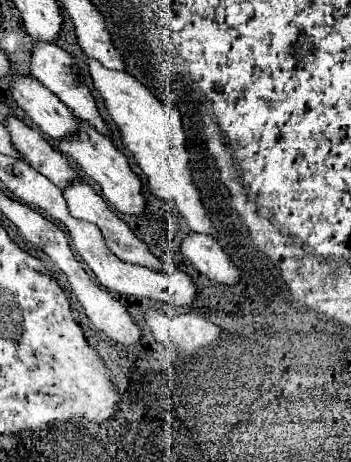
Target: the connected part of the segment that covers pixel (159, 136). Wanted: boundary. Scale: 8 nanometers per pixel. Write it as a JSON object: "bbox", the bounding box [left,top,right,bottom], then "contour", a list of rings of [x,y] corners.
{"bbox":[89,60,217,236],"contour":[[[89,60],[89,72],[93,78],[93,86],[101,92],[107,112],[111,120],[117,124],[121,132],[121,140],[127,150],[135,156],[137,164],[141,166],[143,174],[149,180],[149,188],[155,196],[173,204],[179,214],[185,218],[189,228],[199,234],[217,236],[217,230],[211,224],[209,212],[201,202],[201,190],[193,182],[191,166],[189,166],[189,150],[187,150],[187,136],[181,122],[181,112],[163,104],[153,92],[149,92],[137,78],[107,70],[97,60]]]}

